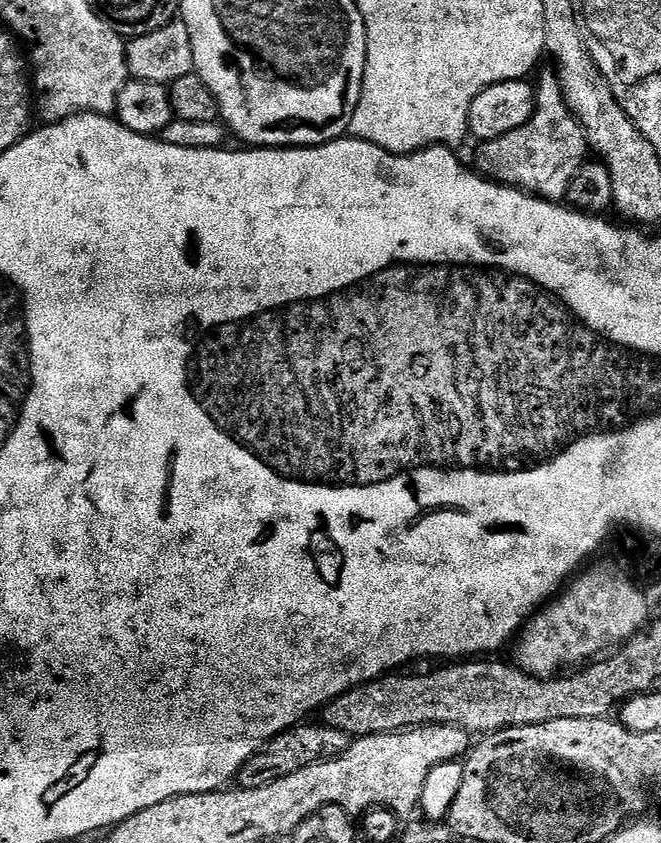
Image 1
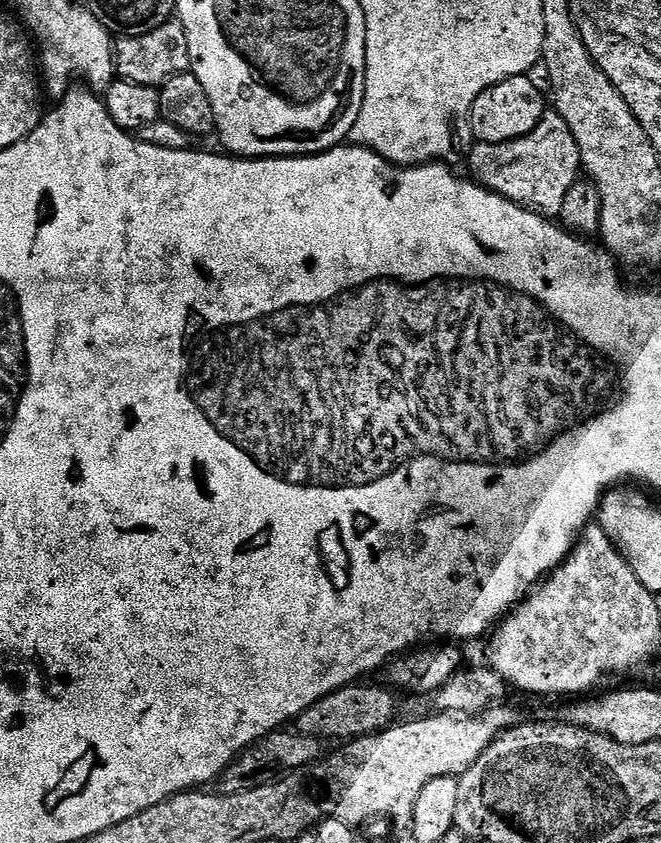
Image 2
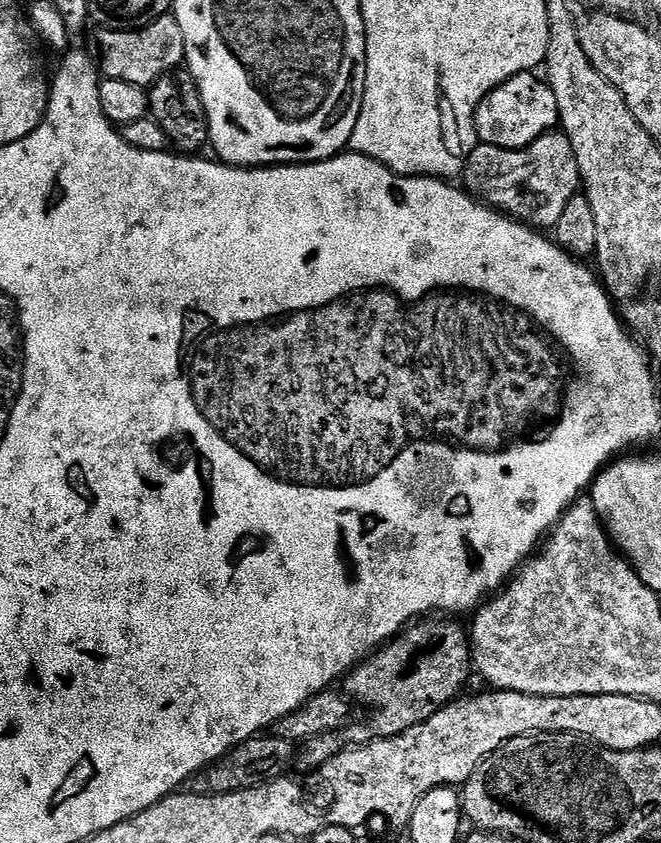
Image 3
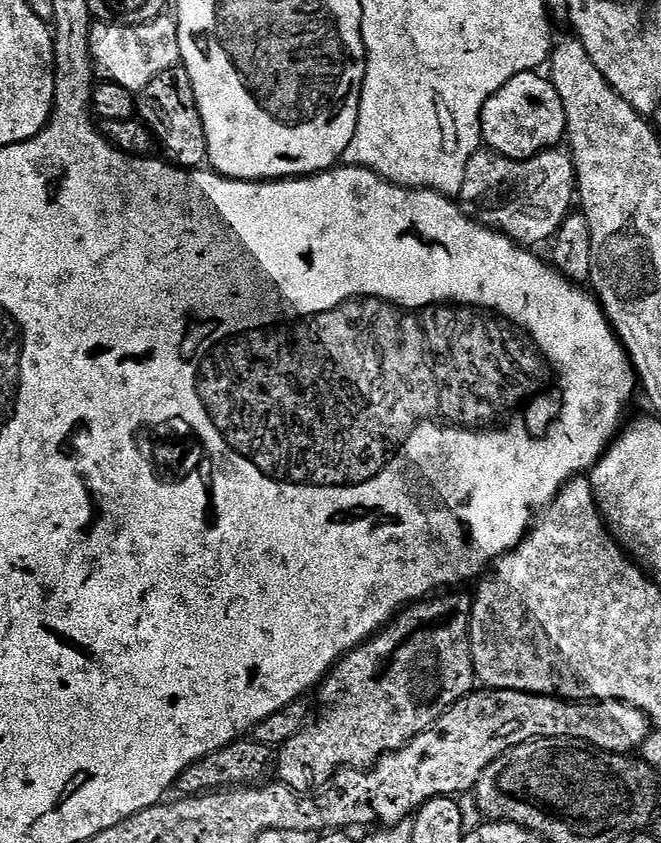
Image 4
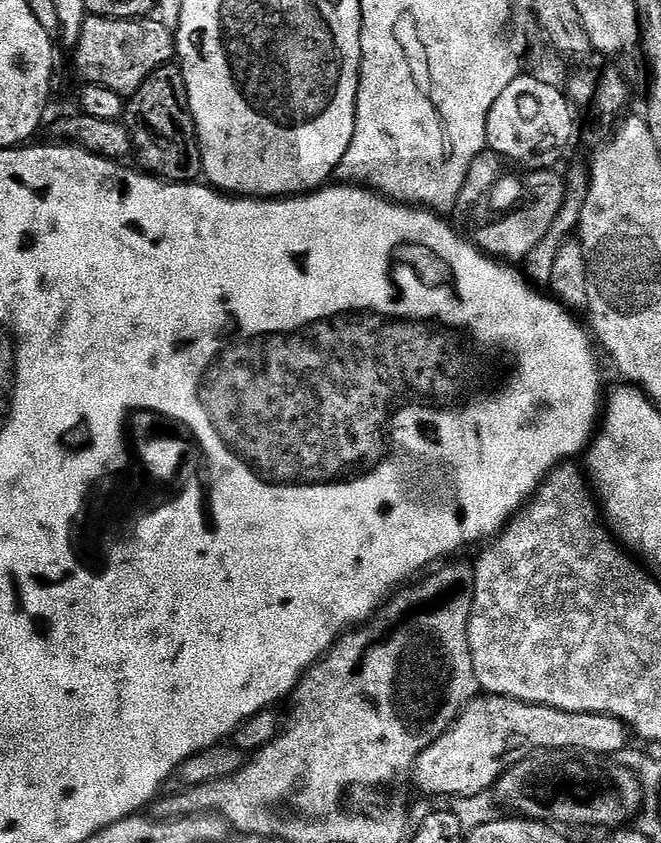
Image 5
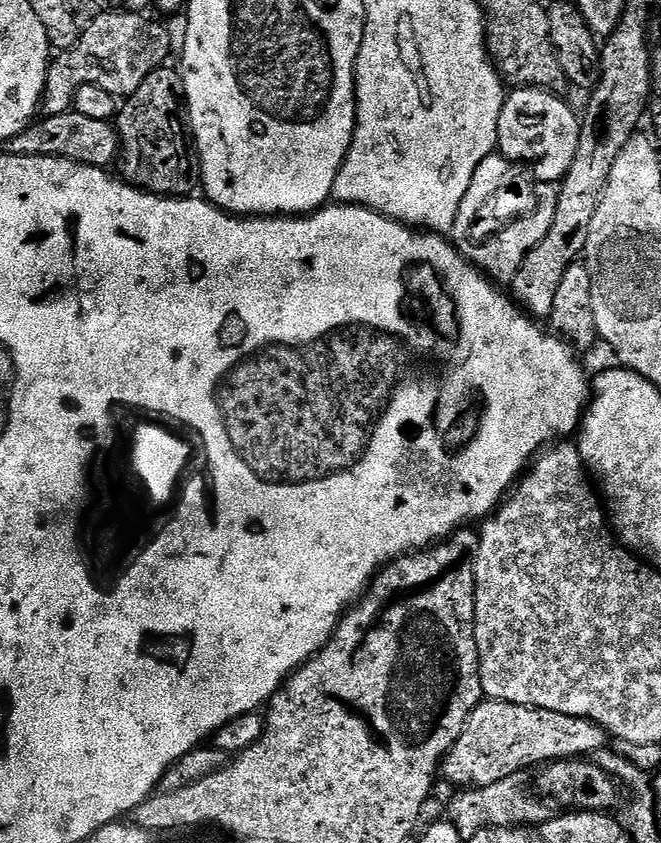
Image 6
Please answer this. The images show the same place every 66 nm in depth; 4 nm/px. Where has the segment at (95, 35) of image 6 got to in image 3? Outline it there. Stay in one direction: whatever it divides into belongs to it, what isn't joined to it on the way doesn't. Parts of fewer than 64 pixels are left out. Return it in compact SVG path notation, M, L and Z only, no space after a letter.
M175 15L158 18L145 28L135 28L132 32L104 30L100 36L100 56L98 64L107 78L118 78L118 82L134 82L134 86L147 89L156 83L159 76L177 71L184 64L184 43L182 30Z

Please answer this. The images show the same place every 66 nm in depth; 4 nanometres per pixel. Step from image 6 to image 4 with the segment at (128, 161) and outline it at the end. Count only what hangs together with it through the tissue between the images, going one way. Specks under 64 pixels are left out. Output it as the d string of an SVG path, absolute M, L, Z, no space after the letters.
M182 66L162 70L158 78L150 81L150 86L136 96L136 116L152 133L155 143L164 147L163 155L167 163L177 168L200 170L208 159L206 134L198 114L198 106L192 99L190 74Z

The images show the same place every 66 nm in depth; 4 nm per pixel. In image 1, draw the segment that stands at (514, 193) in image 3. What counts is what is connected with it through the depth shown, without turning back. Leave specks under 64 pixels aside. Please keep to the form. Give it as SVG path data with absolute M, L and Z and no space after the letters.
M541 71L540 84L536 88L536 109L532 120L524 126L518 126L518 130L510 130L510 134L502 134L502 138L483 141L476 152L476 164L474 168L479 175L498 184L506 184L509 188L518 188L525 192L531 192L542 200L560 202L568 195L568 187L578 174L581 164L585 163L586 141L584 139L584 127L576 119L575 114L568 109L568 103L564 101L564 95L560 89L560 83L555 71Z

